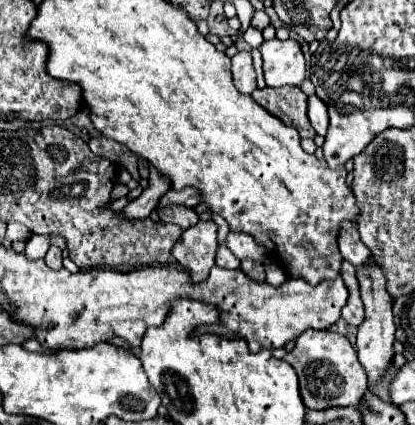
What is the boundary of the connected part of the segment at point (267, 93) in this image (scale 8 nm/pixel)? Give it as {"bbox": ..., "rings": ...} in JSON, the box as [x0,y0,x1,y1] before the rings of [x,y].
{"bbox":[251,87,315,137],"rings":[[[263,87],[255,89],[251,97],[265,107],[269,113],[285,121],[287,125],[295,127],[301,137],[315,137],[315,129],[311,127],[307,119],[307,95],[299,89],[299,93],[289,93],[291,89],[273,89],[273,87]]]}

